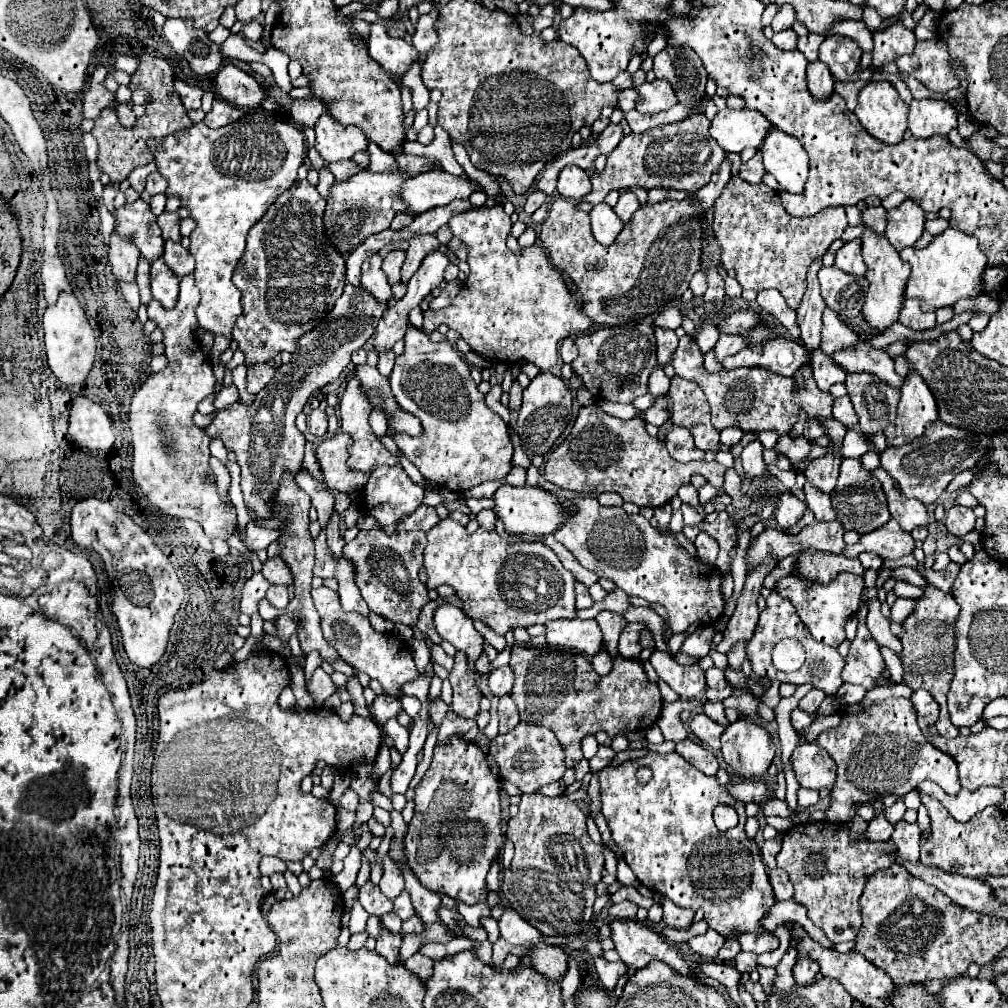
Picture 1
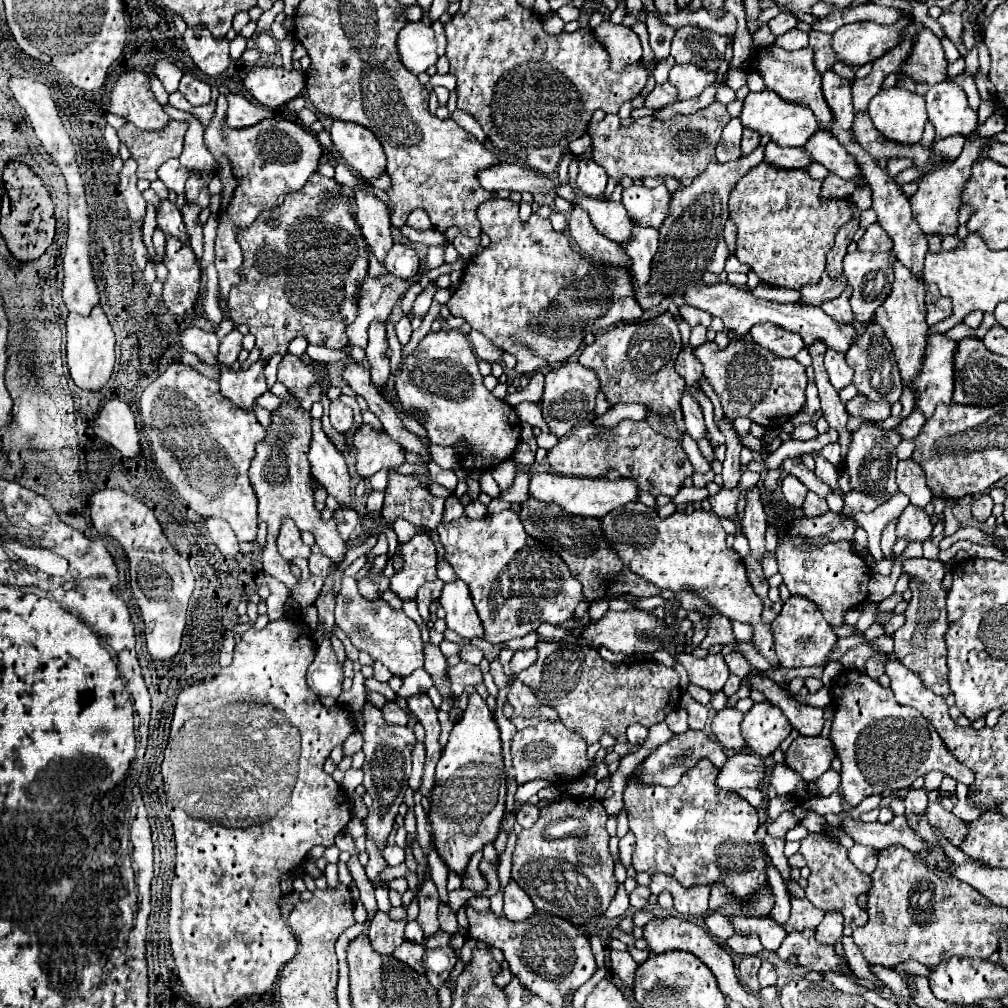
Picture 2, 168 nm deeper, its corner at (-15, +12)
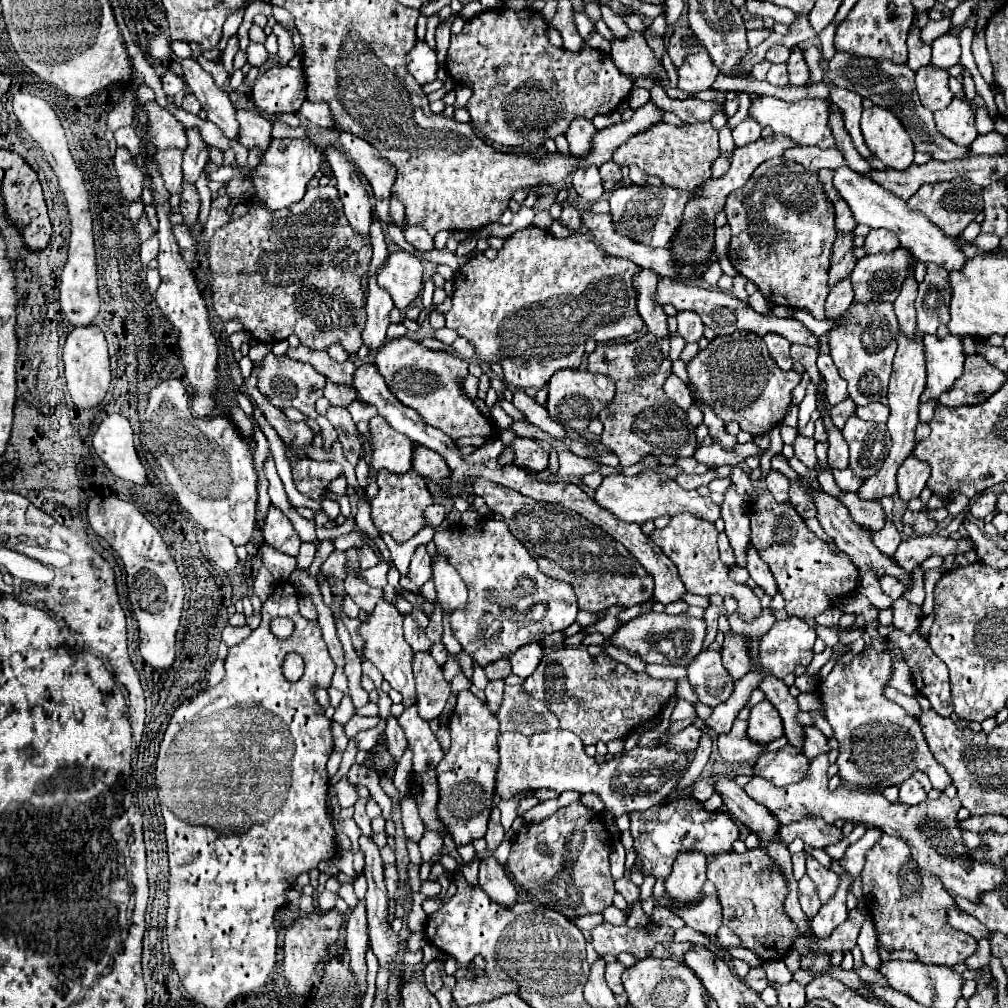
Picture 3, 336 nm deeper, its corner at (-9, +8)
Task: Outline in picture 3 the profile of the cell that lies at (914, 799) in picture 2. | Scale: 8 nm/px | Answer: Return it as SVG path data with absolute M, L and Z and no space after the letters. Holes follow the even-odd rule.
M914 778L904 780L902 786L900 786L900 802L920 804L922 800L926 800L926 792L924 792L924 788L920 786L920 782L914 780Z

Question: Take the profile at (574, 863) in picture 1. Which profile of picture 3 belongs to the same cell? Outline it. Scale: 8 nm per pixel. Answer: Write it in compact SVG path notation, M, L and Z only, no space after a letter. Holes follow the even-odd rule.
M572 802L556 810L552 816L544 818L538 824L524 824L514 836L508 864L518 884L530 892L528 900L540 902L546 908L556 910L572 920L574 916L580 916L580 914L602 912L606 906L612 904L612 896L616 894L616 890L614 890L614 880L610 876L608 854L610 854L608 832L600 822L598 814L586 808L582 802Z

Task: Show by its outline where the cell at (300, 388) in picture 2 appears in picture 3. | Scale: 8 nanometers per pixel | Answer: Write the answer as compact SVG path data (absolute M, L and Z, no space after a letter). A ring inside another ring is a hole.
M268 352L262 360L254 362L254 366L260 368L260 372L258 372L258 388L260 388L262 396L266 396L268 402L272 406L280 408L280 410L298 408L298 410L302 410L302 414L316 418L320 428L322 428L324 452L330 452L332 444L337 440L336 429L325 416L318 414L316 408L314 408L314 402L322 396L326 378L322 374L318 374L314 368L310 368L310 364L302 364L302 362L292 360L288 356L274 356L272 352Z

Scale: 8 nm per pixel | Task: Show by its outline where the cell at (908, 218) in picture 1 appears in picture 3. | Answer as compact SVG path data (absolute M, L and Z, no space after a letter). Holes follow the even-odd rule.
M956 178L950 182L936 182L936 184L924 184L910 200L908 206L914 210L920 210L924 216L928 216L946 236L956 238L962 234L962 230L984 210L982 200L982 188L976 184L970 184L968 180Z

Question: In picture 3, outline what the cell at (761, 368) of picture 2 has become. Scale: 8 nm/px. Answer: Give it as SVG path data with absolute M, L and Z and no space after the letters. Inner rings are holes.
M754 332L716 336L686 368L690 382L694 384L694 392L698 392L698 400L702 400L702 404L710 404L724 422L736 420L740 430L750 432L752 436L766 434L780 424L790 408L792 390L800 384L800 374L794 370L780 370L770 358L764 340L754 336Z

